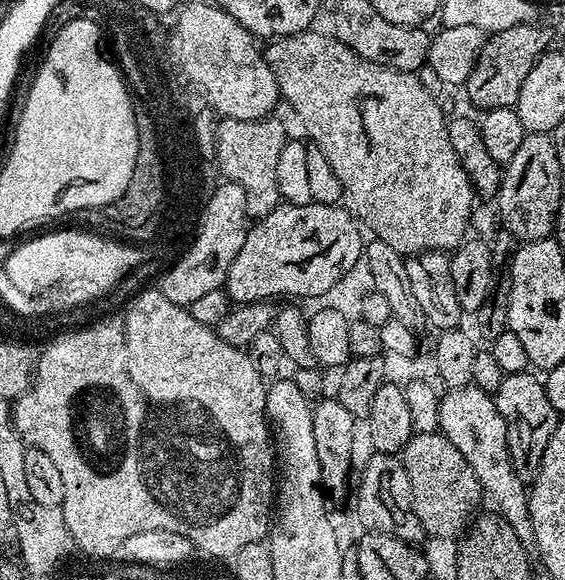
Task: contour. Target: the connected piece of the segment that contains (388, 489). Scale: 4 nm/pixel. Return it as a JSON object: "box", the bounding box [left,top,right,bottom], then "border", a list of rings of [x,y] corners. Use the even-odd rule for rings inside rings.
{"box":[354,452,425,545],"border":[[[375,452],[367,460],[363,473],[359,476],[359,489],[354,489],[355,516],[359,519],[360,529],[369,532],[384,532],[390,536],[396,536],[406,544],[418,545],[419,539],[424,539],[425,533],[417,514],[413,510],[413,490],[409,486],[409,474],[405,474],[405,466],[398,455],[390,452]]]}

